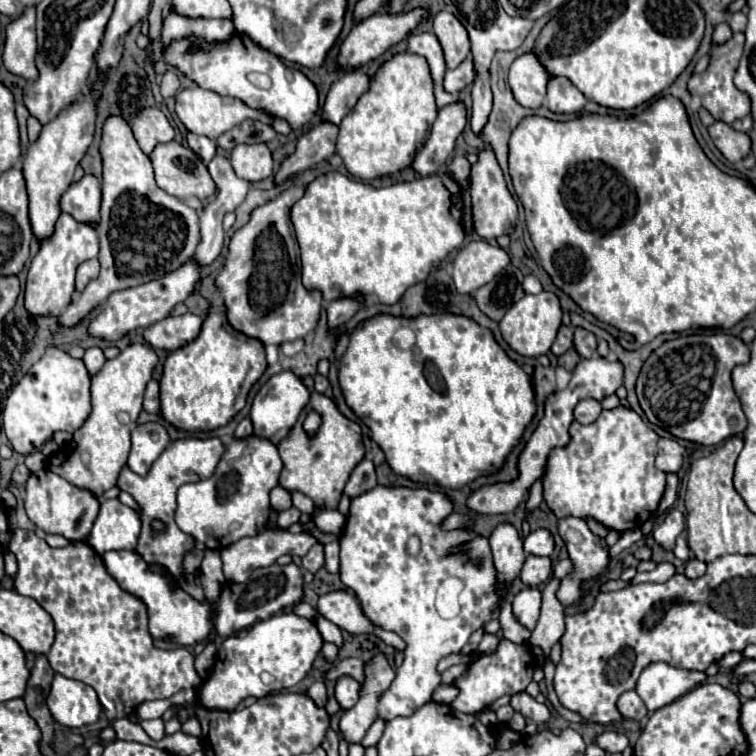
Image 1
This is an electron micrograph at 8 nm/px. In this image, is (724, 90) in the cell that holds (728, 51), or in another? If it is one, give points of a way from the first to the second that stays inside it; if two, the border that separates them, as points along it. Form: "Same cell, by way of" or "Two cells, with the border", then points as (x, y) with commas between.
Same cell, by way of (726, 71)

